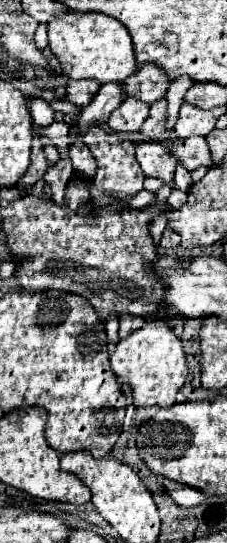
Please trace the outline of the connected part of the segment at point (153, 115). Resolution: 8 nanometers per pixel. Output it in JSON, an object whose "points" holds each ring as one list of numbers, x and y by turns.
{"points":[[160,99,160,103,154,103,154,107,150,107,150,115,146,119,146,123,140,127,140,133,144,137,144,141,158,141,164,143,164,139,168,137,166,133,166,101]]}

